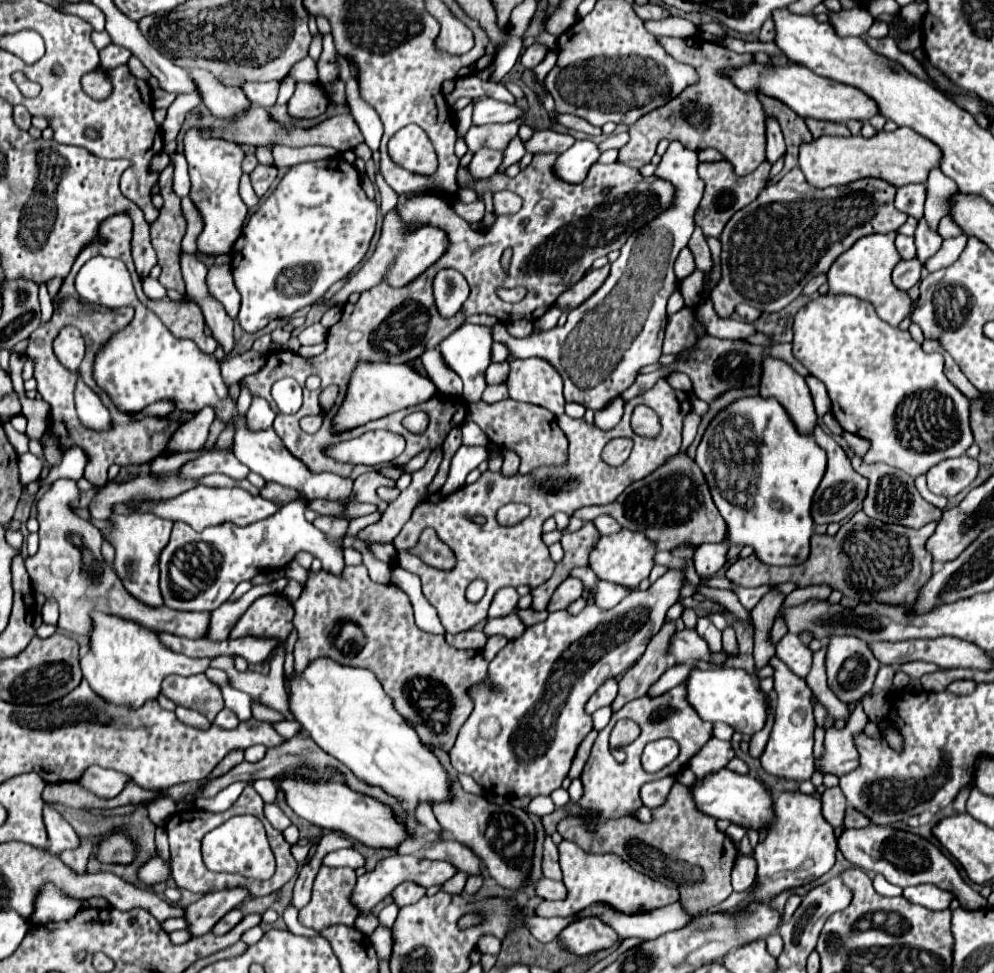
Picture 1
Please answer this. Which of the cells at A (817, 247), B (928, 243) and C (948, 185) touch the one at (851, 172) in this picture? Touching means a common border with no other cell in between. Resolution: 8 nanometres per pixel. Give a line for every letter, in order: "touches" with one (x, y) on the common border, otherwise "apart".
A: touches (828, 186)
B: apart
C: touches (929, 171)

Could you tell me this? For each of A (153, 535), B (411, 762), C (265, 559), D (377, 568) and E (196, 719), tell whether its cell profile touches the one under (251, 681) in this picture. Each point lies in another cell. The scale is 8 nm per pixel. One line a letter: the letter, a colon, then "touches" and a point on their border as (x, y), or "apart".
A: apart
B: touches (288, 709)
C: apart
D: apart
E: apart

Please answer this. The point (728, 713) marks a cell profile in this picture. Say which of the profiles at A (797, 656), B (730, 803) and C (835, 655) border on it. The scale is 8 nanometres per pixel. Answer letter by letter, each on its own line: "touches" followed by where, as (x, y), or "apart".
A: apart
B: apart
C: apart

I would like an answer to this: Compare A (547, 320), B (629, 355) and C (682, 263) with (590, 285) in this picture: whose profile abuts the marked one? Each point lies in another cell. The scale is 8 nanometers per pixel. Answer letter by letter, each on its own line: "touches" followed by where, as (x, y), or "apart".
A: touches (560, 308)
B: touches (594, 292)
C: apart

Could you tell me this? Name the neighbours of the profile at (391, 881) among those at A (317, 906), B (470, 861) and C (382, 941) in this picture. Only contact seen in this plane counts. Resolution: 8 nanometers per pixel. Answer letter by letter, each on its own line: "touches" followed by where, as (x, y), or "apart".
A: touches (351, 901)
B: touches (443, 860)
C: apart

